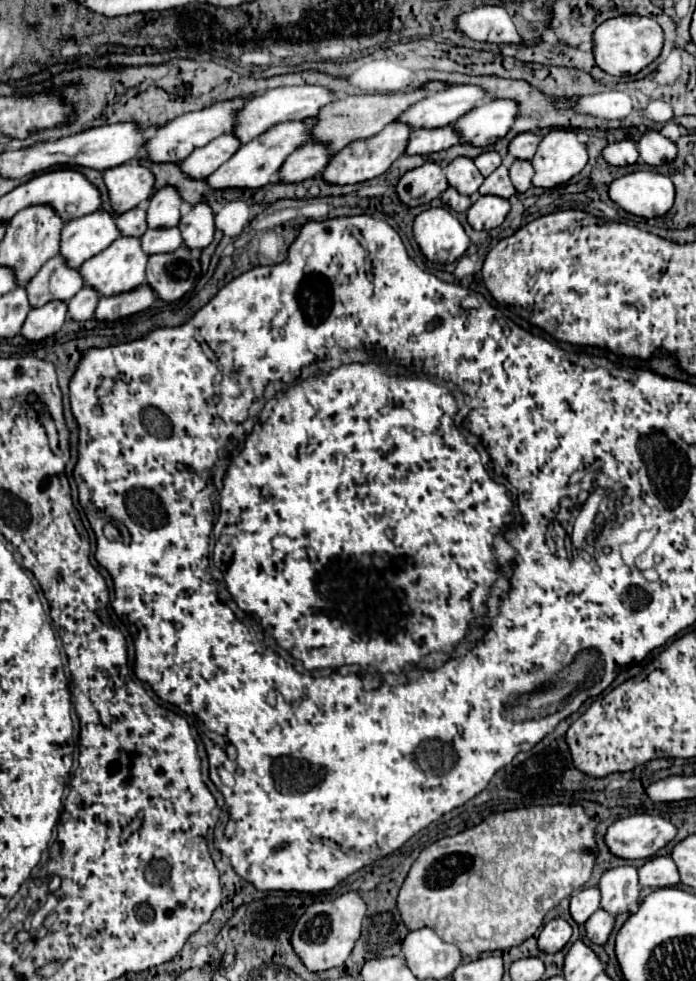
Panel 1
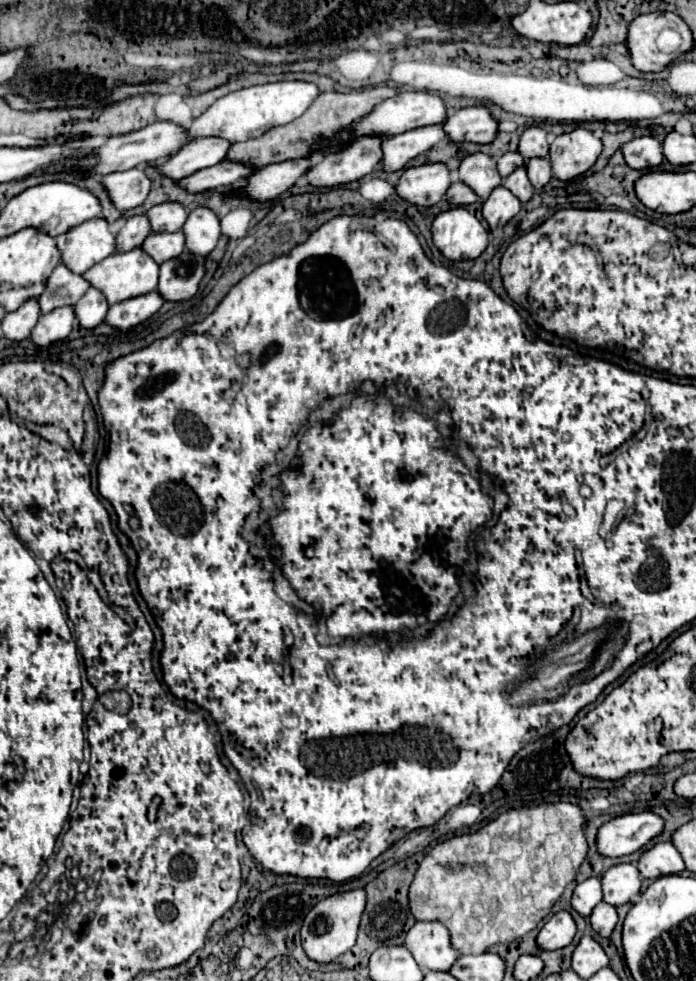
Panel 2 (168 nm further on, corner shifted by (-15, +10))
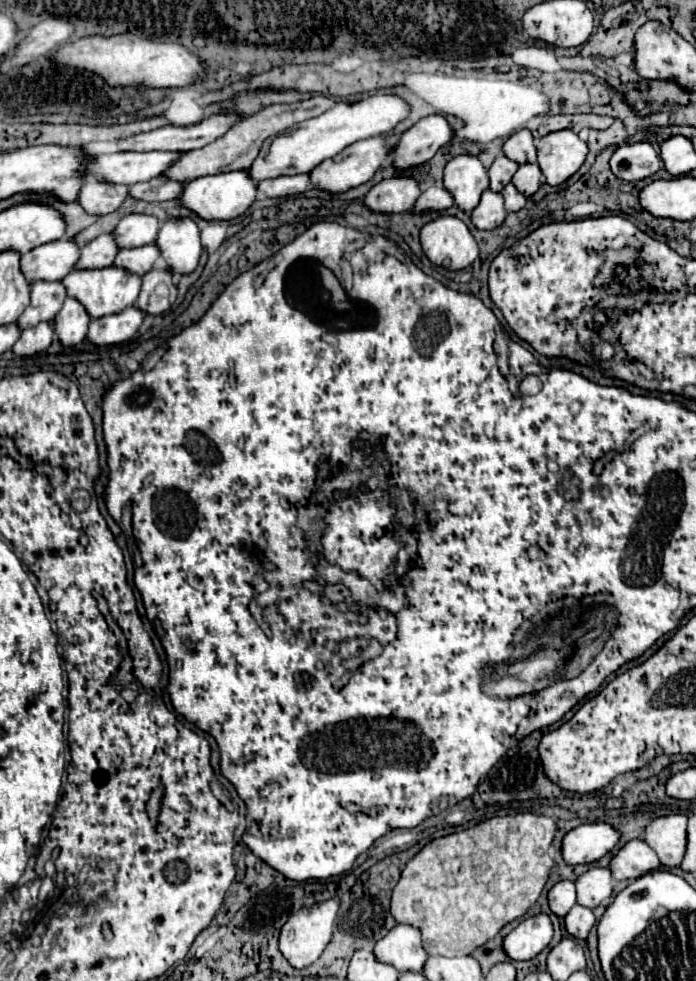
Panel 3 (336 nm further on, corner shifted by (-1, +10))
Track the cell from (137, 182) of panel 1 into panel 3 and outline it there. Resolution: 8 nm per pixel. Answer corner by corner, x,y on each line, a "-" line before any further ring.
88,178
82,182
78,202
88,214
104,216
118,210
120,204
126,200
126,196
128,196
128,186
124,184
106,184

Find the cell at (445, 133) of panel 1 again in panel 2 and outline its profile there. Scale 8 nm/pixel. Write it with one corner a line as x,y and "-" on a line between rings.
440,124
414,128
404,134
392,136
392,138
384,140
384,144
382,144
384,160
380,166
384,170
400,170
406,166
408,160
416,158
418,154
428,152
432,146
436,146
438,142
442,142
446,138
448,138
448,134
444,132
444,128

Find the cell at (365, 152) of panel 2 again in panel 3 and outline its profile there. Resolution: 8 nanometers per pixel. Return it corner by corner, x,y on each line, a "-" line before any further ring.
308,174
296,176
280,176
258,182
258,192
266,194
268,198
284,198
284,196
298,196
310,188

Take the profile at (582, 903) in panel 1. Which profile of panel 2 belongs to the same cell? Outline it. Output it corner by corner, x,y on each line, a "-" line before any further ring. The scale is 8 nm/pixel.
588,878
576,886
572,894
572,908
582,916
590,916
594,906
602,902
602,884
600,878

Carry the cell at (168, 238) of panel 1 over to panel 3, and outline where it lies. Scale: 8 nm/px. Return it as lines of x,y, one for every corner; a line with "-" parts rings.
146,244
146,246
138,246
138,248
120,250
114,260
114,266
126,268
126,272
134,272
136,276
144,276
146,272
150,272
154,268
158,258
160,258
158,246

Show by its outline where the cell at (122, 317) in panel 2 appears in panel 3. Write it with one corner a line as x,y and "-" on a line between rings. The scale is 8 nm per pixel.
130,306
120,314
90,320
88,340
96,346
122,344
138,332
138,328
142,324
142,318
144,318
144,314
136,306

